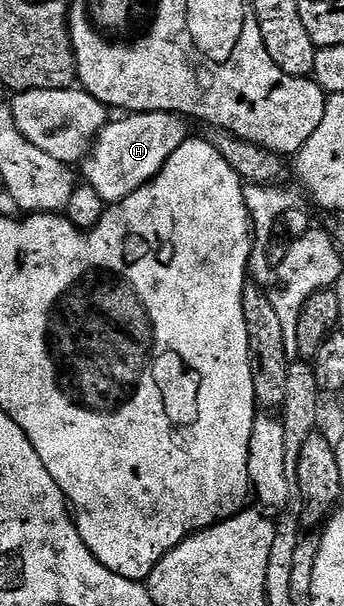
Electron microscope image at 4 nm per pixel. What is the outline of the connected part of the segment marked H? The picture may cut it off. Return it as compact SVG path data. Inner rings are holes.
M137 112L123 117L125 120L113 119L105 124L100 135L96 137L96 143L92 146L87 160L83 161L84 176L87 187L93 188L100 197L109 205L117 204L130 194L134 194L144 184L150 183L162 170L162 166L182 146L182 142L189 139L190 132L183 119L174 112Z

